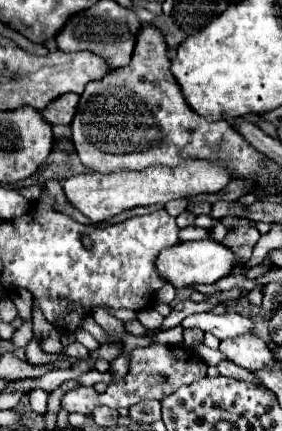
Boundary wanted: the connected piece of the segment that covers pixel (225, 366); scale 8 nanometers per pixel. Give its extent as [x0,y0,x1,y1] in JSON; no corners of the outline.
[216,360,254,382]

